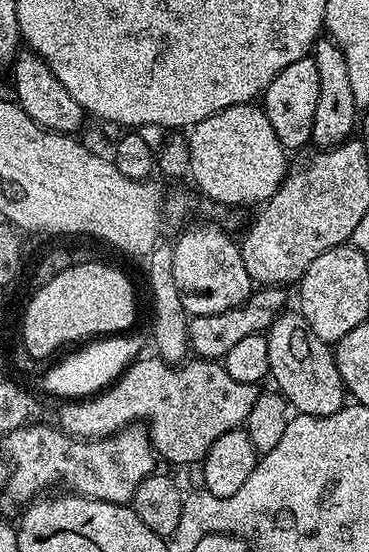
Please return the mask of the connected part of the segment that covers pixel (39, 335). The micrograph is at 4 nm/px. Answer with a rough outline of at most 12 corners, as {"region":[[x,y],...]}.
{"region":[[84,259],[33,291],[30,357],[125,334],[138,313],[116,266]]}

